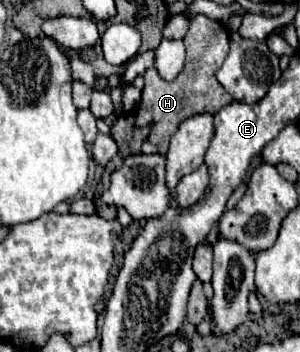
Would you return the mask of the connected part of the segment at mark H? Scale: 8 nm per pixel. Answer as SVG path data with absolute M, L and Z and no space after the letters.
M194 16L192 26L184 38L188 56L186 56L186 66L182 74L174 82L164 82L154 68L148 68L144 72L144 88L142 88L142 100L136 110L136 124L146 126L148 122L154 122L148 140L158 148L158 154L166 154L170 138L178 130L180 122L186 118L200 114L200 112L210 112L216 114L220 108L228 106L232 102L232 96L220 86L216 80L216 70L222 66L224 58L228 56L228 30L224 24L208 18L208 16Z

